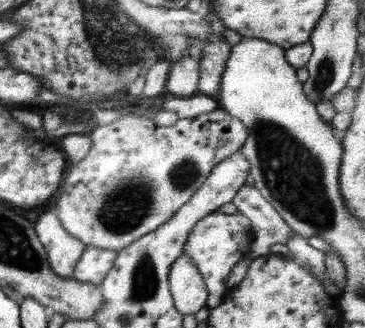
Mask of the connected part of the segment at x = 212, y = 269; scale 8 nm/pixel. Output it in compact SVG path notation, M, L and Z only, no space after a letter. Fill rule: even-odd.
M213 212L199 220L191 229L184 249L196 264L206 290L209 292L206 301L208 309L216 308L225 298L224 294L228 291L226 282L231 269L243 259L245 253L249 253L251 239L251 222L241 213L221 214L221 212Z

